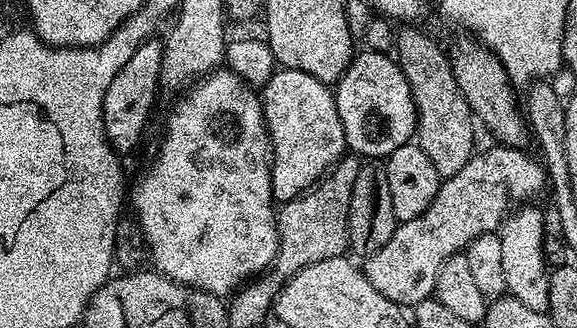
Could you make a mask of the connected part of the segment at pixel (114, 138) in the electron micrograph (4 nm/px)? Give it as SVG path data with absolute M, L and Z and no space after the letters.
M146 39L123 63L119 75L111 79L111 87L103 97L103 123L109 145L118 155L126 155L141 141L145 133L145 124L149 121L149 112L153 109L153 100L157 97L157 89L162 88L161 60L163 59L163 45L160 40Z

